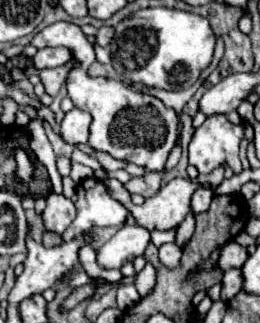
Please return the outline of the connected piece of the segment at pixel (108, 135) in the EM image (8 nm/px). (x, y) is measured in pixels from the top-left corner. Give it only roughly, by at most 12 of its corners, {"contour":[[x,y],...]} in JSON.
{"contour":[[56,22],[34,46],[74,48],[66,90],[88,144],[162,170],[180,130],[158,98],[86,74],[92,44]]}

